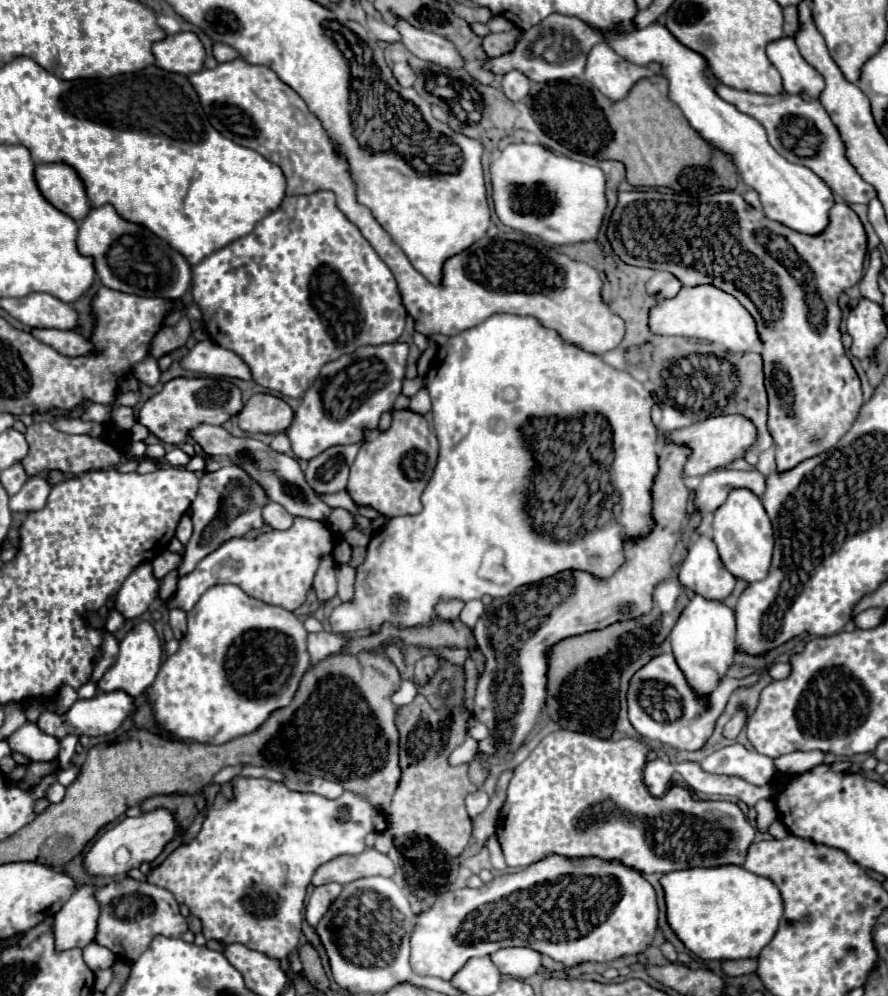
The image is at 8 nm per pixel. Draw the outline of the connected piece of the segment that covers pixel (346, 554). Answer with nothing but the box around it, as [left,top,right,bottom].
[333,539,351,563]

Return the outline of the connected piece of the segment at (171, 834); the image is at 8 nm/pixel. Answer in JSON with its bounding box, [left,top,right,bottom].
[85,807,179,877]

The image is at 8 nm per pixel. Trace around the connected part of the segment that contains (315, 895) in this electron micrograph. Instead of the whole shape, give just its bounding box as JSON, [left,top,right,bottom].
[305,883,343,925]

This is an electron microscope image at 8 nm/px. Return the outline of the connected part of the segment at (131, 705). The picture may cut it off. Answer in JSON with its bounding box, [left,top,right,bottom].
[37,691,135,739]

